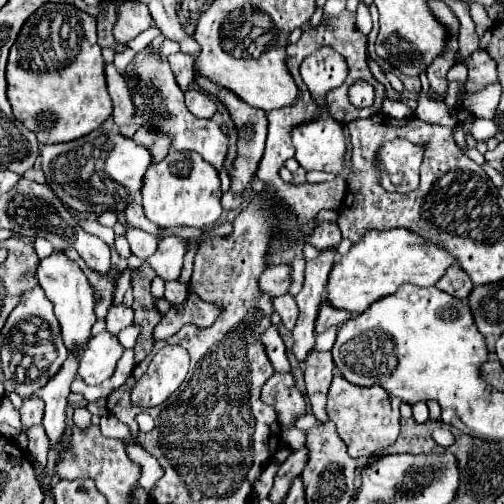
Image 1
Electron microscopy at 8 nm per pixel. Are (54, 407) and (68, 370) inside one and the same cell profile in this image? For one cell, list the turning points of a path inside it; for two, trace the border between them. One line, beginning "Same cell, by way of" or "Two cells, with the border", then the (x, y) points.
Same cell, by way of (49, 400)

